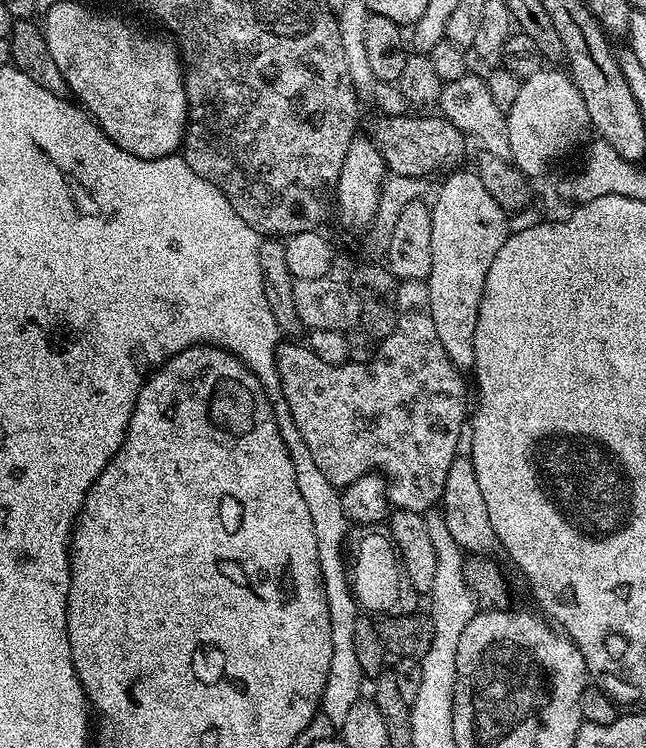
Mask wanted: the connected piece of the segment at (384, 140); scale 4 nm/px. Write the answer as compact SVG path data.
M403 114L400 116L384 116L376 124L376 133L374 139L377 148L384 155L384 162L387 171L393 176L415 176L417 178L428 178L431 172L447 173L455 169L456 164L464 156L464 142L466 136L454 127L448 120L440 114L435 116L424 116L428 114Z

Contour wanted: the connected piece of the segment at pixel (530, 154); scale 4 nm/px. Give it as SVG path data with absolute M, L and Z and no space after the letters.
M567 71L548 72L527 77L518 90L514 106L507 109L510 130L511 160L529 178L540 176L567 152L572 152L590 132L586 102Z

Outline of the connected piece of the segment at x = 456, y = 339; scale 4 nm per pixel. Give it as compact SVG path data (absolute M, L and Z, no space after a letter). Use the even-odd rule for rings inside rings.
M453 171L443 177L444 185L436 196L436 201L431 201L432 233L430 237L430 274L426 281L430 290L430 314L434 318L434 326L438 330L438 339L442 341L442 350L456 363L461 370L471 369L475 365L474 358L474 330L478 326L478 310L482 302L482 294L486 286L486 274L490 274L490 266L494 262L498 250L502 250L508 241L510 227L509 217L490 198L486 186L476 176L475 171Z

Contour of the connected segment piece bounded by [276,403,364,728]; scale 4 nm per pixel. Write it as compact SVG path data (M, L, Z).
M281 403L276 408L276 421L286 442L286 450L290 450L290 458L296 467L296 481L306 507L310 509L310 519L314 521L314 539L318 542L318 562L322 570L322 582L326 590L326 606L330 606L330 674L327 675L326 688L321 700L321 713L330 719L334 728L346 722L354 702L361 699L360 682L364 677L354 649L354 622L358 615L358 605L352 596L352 587L348 584L348 567L344 565L344 539L348 536L350 522L346 514L342 514L342 498L340 492L328 481L326 474L318 470L306 442L302 442L302 434L298 426L294 426L294 414L290 414L290 406Z

